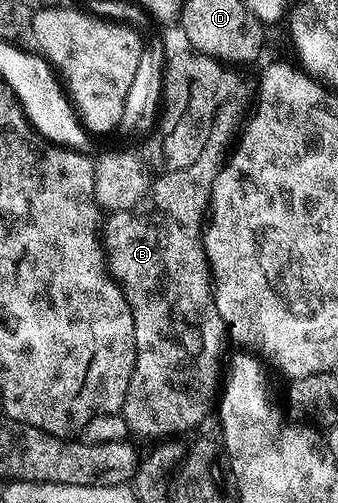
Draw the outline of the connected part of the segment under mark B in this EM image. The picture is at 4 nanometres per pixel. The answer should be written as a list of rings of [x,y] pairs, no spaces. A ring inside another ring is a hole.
[[[238,98],[226,100],[218,108],[218,113],[214,116],[212,130],[208,134],[208,142],[204,150],[200,150],[200,158],[192,162],[192,166],[184,166],[175,172],[163,171],[162,176],[155,175],[150,181],[149,188],[146,189],[144,198],[136,202],[123,212],[115,212],[109,217],[110,221],[104,224],[104,261],[108,272],[113,276],[114,281],[122,287],[123,294],[126,295],[126,301],[129,302],[130,308],[134,312],[134,337],[136,338],[136,362],[132,370],[132,378],[128,382],[128,394],[124,398],[124,406],[120,415],[128,422],[131,433],[138,436],[166,436],[162,438],[174,438],[177,432],[190,432],[197,424],[202,424],[206,420],[206,415],[213,413],[216,408],[216,401],[220,396],[220,385],[218,386],[218,375],[222,372],[222,347],[228,344],[228,329],[222,316],[218,312],[218,306],[214,301],[214,285],[212,279],[210,262],[206,257],[206,242],[204,239],[204,225],[208,220],[210,210],[210,195],[212,188],[218,178],[218,172],[221,171],[222,165],[228,156],[228,149],[235,139],[236,133],[243,127],[244,117],[247,115],[246,108],[238,101]]]

